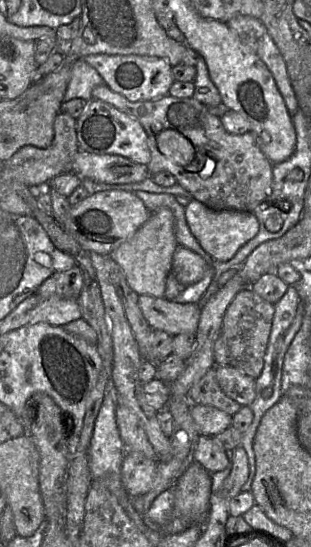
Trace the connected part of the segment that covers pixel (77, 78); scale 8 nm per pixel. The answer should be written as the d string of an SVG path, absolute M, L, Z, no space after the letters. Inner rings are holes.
M79 59L72 65L71 79L64 94L63 102L74 98L82 98L89 102L93 99L93 89L104 83L103 78L95 68L85 60Z

